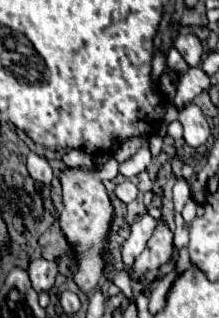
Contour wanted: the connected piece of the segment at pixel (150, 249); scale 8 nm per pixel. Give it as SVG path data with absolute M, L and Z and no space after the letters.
M157 218L157 226L145 246L145 250L135 258L131 280L139 280L151 272L155 272L161 264L167 264L171 260L173 252L173 232L165 218Z

